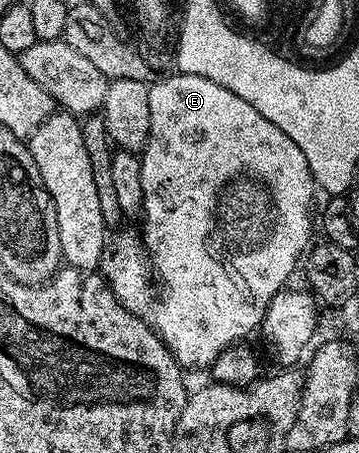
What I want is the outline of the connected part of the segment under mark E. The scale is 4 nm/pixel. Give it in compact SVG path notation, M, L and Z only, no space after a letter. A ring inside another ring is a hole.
M172 72L172 77L163 77L156 80L149 88L149 135L147 146L142 149L139 162L141 163L141 191L143 192L143 245L151 256L151 265L159 272L163 285L167 288L167 298L163 305L151 301L151 277L147 274L147 261L143 253L135 245L119 245L115 250L108 252L101 262L101 272L107 278L107 286L117 295L119 302L130 313L137 315L147 322L158 333L167 350L175 356L176 361L184 370L206 370L231 345L247 339L251 332L258 330L263 324L267 307L270 301L288 283L295 264L300 264L305 250L308 248L311 237L311 196L317 193L317 186L309 171L309 163L305 163L305 155L301 155L301 147L281 131L281 127L273 127L261 111L249 107L241 95L233 95L221 83L213 83L213 79L201 75Z

